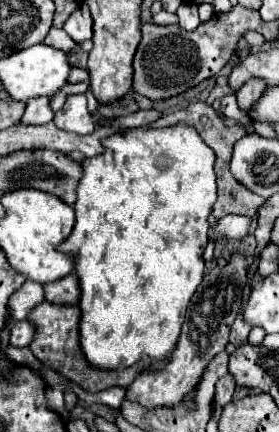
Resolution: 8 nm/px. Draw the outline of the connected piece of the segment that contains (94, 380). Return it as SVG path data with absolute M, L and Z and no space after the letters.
M43 300L39 306L35 306L29 312L27 320L35 326L33 340L29 342L29 348L35 354L35 358L41 360L41 364L45 364L47 368L59 372L63 378L75 382L77 386L81 386L87 392L95 394L95 392L101 392L101 390L107 390L113 386L127 388L135 380L135 376L143 370L143 362L137 362L123 370L111 370L111 372L91 368L79 346L79 306L77 304L49 304L47 300Z

